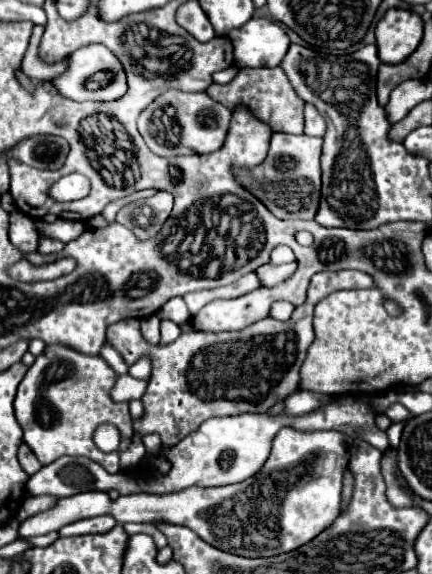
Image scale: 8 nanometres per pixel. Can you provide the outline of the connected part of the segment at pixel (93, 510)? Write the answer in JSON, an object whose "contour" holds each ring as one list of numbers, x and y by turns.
{"contour":[[281,429,271,447,271,455,265,461,265,465,257,471,257,475,227,487,189,487,177,493,167,495,153,495,153,493,133,493,119,497,117,501,111,501,107,493,103,491,87,491,77,493,73,497,57,499,57,503,41,513,35,513,33,517,25,519,19,527,19,537,37,537,51,531,59,531,63,525,69,525,79,519,89,519,97,515,113,515,119,523,173,523,183,525,197,533,205,543,237,553,241,557,273,557,287,551,293,551,305,543,309,543,313,537,317,537,323,529,327,529,337,515,341,513,341,489,343,489,343,471,347,467,349,459,349,447,351,439,337,431,313,431,303,433,295,429]]}

